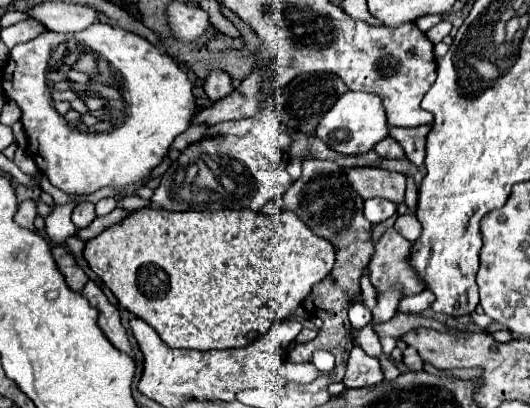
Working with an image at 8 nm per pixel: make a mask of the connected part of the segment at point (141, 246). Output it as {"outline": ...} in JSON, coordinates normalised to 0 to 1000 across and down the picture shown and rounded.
{"outline":[[[266,510],[240,529],[232,544],[194,564],[187,578],[160,593],[157,632],[164,637],[168,657],[194,686],[194,696],[217,721],[225,745],[243,760],[251,775],[274,784],[281,799],[296,809],[304,833],[326,853],[353,853],[353,858],[409,858],[409,853],[455,853],[481,828],[496,824],[508,799],[523,784],[545,779],[549,765],[572,740],[572,730],[587,716],[591,696],[606,691],[632,647],[632,608],[594,578],[560,529],[557,520],[530,520],[523,534],[496,529],[492,520],[470,520],[470,515],[413,515],[413,520],[319,520],[319,515],[296,515],[296,510]]]}

